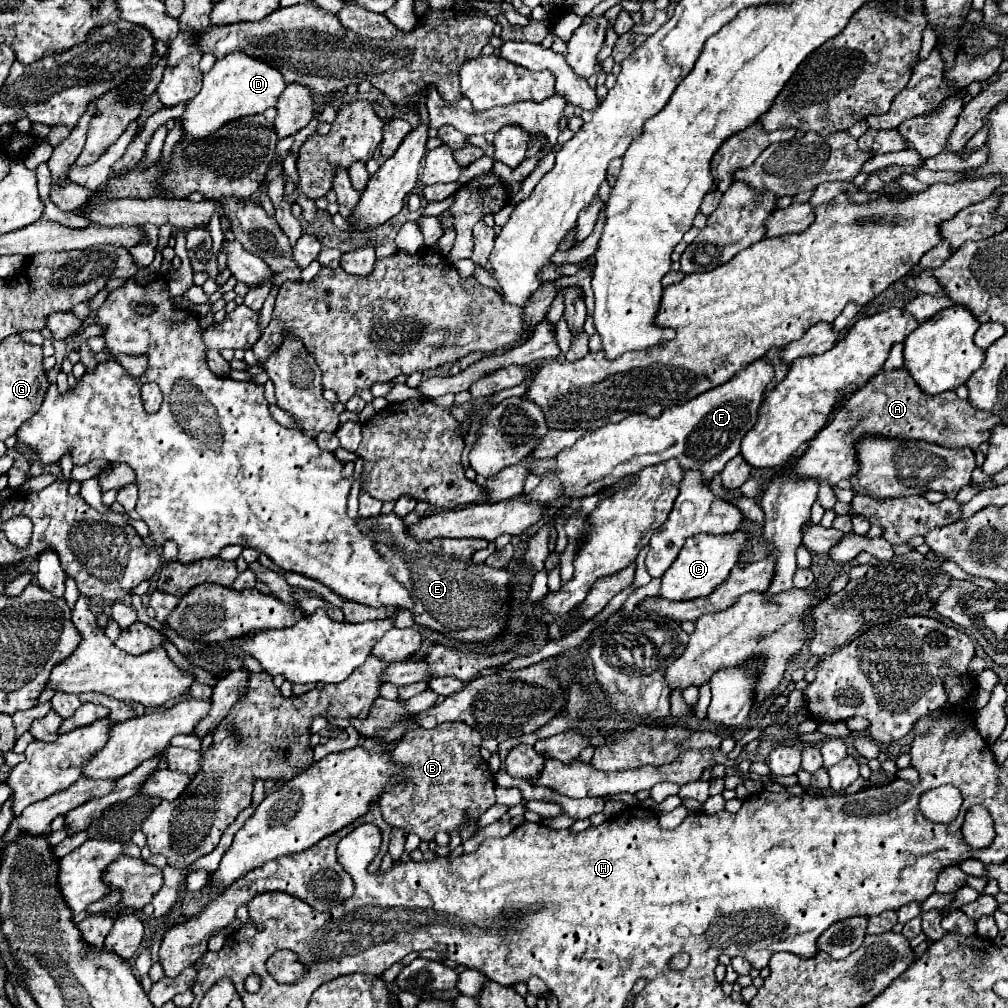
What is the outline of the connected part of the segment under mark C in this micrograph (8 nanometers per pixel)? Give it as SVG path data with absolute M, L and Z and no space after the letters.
M738 530L734 534L718 534L718 536L694 534L692 538L686 540L684 548L680 550L670 570L664 572L660 596L668 600L692 600L692 598L708 596L718 584L722 584L728 578L732 566L738 564L740 554L746 552L748 546L750 546L750 536L744 530Z

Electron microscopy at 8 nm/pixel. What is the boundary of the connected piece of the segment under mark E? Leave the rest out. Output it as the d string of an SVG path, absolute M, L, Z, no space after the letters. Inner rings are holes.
M156 278L154 282L142 286L138 284L136 280L128 280L124 286L112 290L106 298L106 302L96 310L96 318L94 318L94 324L102 326L104 328L104 342L106 342L106 350L108 354L148 354L150 362L148 362L148 370L144 374L144 378L136 380L136 378L130 378L126 374L126 370L114 360L114 356L110 356L106 362L102 364L96 364L96 370L94 372L84 372L84 376L76 382L74 388L68 388L66 392L58 392L56 390L56 384L50 382L48 386L48 392L46 392L46 398L44 398L44 404L40 408L40 412L36 412L36 416L32 416L28 422L24 422L24 426L20 430L16 430L16 438L20 444L28 446L38 458L42 464L50 466L50 464L56 464L60 462L60 458L64 454L70 454L72 456L72 462L78 466L78 464L86 464L90 460L106 460L106 462L124 462L128 464L134 474L136 474L136 482L138 482L138 490L140 490L140 498L138 498L138 504L136 504L136 512L140 514L140 518L150 526L150 536L156 544L164 544L168 538L174 538L178 542L178 560L180 562L194 562L194 560L200 560L200 558L212 558L212 556L218 556L220 550L228 544L240 544L240 546L250 546L266 556L270 556L282 570L288 570L288 572L298 572L298 574L304 574L308 578L314 578L322 584L326 584L328 588L332 588L336 594L340 594L342 598L346 600L354 600L354 602L360 602L360 604L366 604L366 606L394 606L394 608L408 608L414 612L414 620L416 624L422 624L426 628L432 628L432 630L438 630L438 632L444 632L452 638L456 638L458 642L484 642L484 640L492 640L500 634L500 630L504 628L504 622L506 622L506 616L508 616L508 580L510 580L510 574L506 570L498 570L498 568L490 568L490 566L476 566L472 564L472 552L476 550L482 550L488 546L488 540L450 540L450 538L436 538L432 542L418 542L414 538L410 538L406 534L406 526L402 522L402 518L398 517L394 512L387 515L380 514L372 520L352 520L348 518L346 514L346 498L348 498L348 492L352 488L352 482L354 478L342 478L342 470L344 470L344 462L340 462L336 458L334 452L326 452L326 450L320 450L318 444L314 442L312 436L308 436L306 432L300 432L296 428L284 428L280 426L270 410L268 410L268 400L264 398L264 386L260 384L254 384L254 382L238 382L238 380L233 380L230 377L218 377L212 374L212 370L208 368L208 362L206 362L206 352L208 350L224 350L224 349L251 349L254 342L260 338L260 328L258 328L258 314L256 312L250 312L244 304L240 304L234 312L226 314L224 322L220 324L212 324L208 328L202 328L200 326L200 320L196 316L192 316L188 310L180 310L176 308L174 304L174 298L170 296L170 290L168 290L168 282L166 278ZM138 306L152 306L154 312L144 316L138 312ZM148 380L154 380L162 394L164 394L164 402L162 402L162 408L154 414L148 414L142 406L142 398L140 398L140 386L142 382L148 382Z

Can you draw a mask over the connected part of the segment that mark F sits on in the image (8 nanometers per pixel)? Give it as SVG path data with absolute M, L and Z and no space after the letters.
M756 360L734 376L734 380L696 396L682 406L666 408L656 418L636 414L618 424L606 424L604 428L594 430L556 456L556 474L544 476L540 486L528 494L528 500L548 504L562 492L566 492L568 498L596 494L626 474L636 474L646 466L660 464L670 458L676 458L684 468L698 468L706 482L712 480L712 476L722 472L726 462L740 452L740 442L756 424L758 408L772 376L772 366L764 360Z

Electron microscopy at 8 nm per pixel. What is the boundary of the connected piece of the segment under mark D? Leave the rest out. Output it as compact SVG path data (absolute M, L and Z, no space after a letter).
M230 52L228 56L216 60L214 68L204 76L202 90L186 104L186 112L180 118L184 126L184 140L192 142L206 138L210 132L218 130L230 120L238 120L250 114L262 114L264 110L276 106L276 100L280 98L280 92L284 88L284 78L276 68L244 52Z

